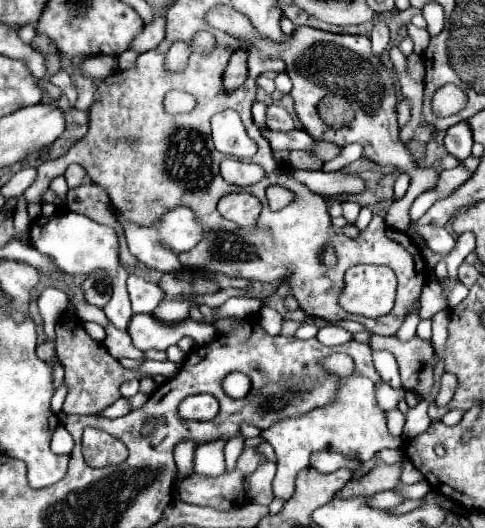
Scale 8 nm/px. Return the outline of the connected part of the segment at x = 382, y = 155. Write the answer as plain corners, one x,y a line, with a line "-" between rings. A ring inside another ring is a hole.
298,27
294,35
282,43
280,57
286,61
286,73
292,79
294,87
290,91
294,99
296,115
304,127
304,131
314,137
314,141
330,141
338,147
348,143
360,143
364,147
362,157
370,159
378,165
394,165
402,173
410,175
410,187
406,193
406,201
392,203
390,213
386,215
386,225
394,227
396,231
406,231
406,215
414,199
424,193
432,191
438,185
438,171
434,167
420,167
412,151
400,141
398,137
398,123
396,123
396,73
388,69
374,53
372,43
364,35
334,35
328,31
318,31
312,27
-
326,93
336,93
346,97
354,109
354,121
342,129
330,129
322,123
318,115
318,103

